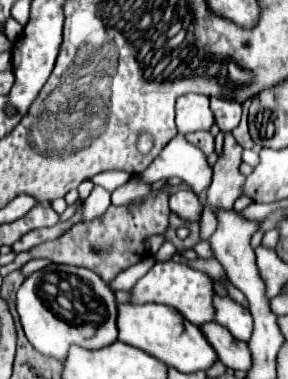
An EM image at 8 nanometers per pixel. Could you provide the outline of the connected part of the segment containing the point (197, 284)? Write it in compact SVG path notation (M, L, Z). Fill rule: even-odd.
M156 262L146 276L142 276L134 288L130 290L130 304L146 304L146 302L160 302L160 304L168 304L172 308L176 308L186 320L190 320L192 324L200 326L206 322L214 320L214 280L210 278L210 274L200 272L200 270L192 270L186 264L176 264L176 262Z

